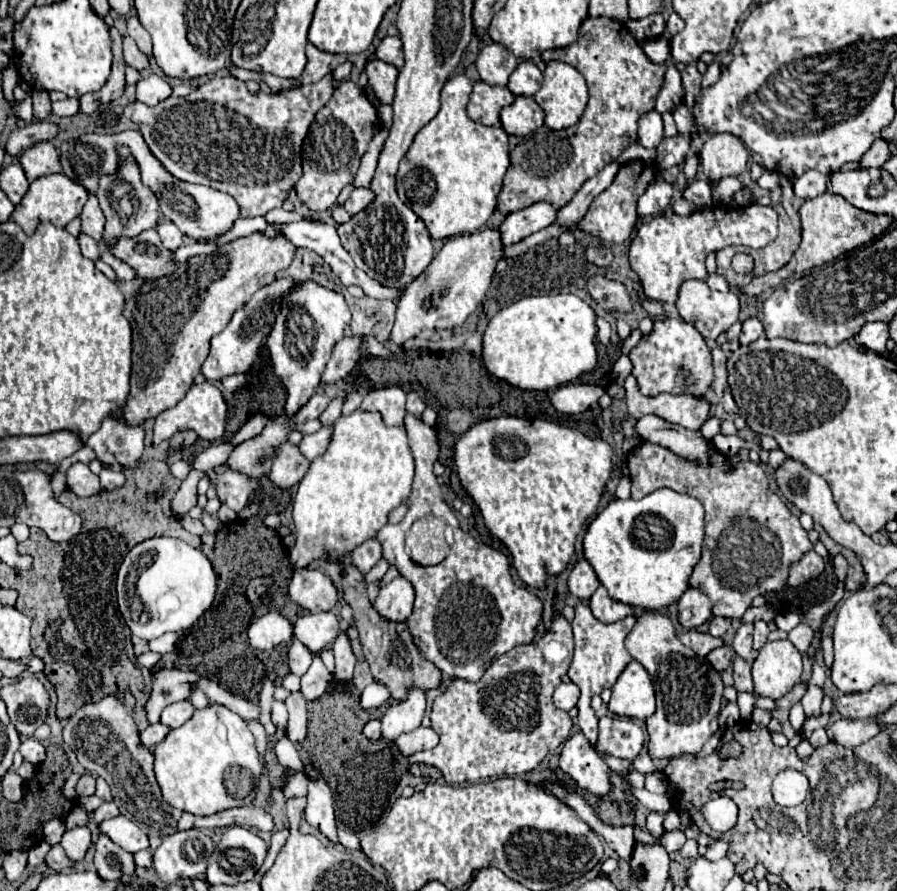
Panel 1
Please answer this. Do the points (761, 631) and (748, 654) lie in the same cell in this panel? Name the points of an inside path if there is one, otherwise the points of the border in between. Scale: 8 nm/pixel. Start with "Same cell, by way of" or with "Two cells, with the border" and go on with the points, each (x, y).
Two cells, with the border (754, 624), (752, 634), (752, 646), (757, 653)

